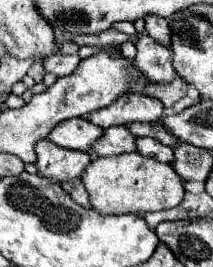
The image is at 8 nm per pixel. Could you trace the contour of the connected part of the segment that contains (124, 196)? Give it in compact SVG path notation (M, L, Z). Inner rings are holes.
M139 153L97 157L85 169L83 185L89 193L89 199L93 201L93 207L103 215L147 213L147 211L173 209L185 197L183 179L175 173L175 169L169 163L159 163L149 157L145 159Z

